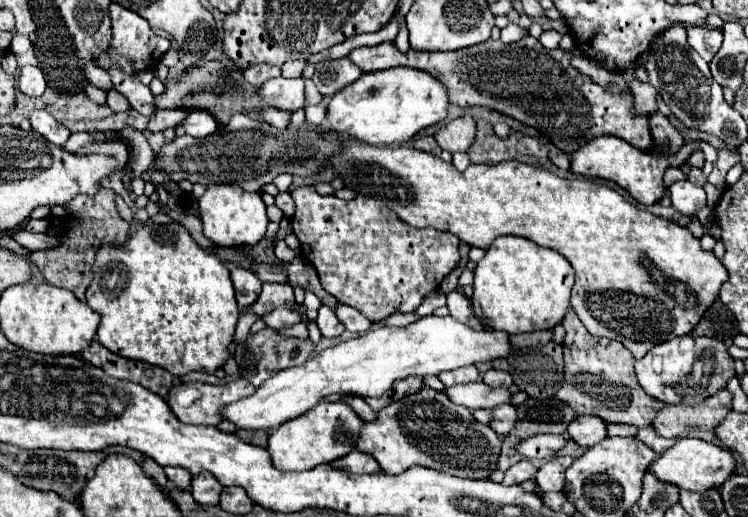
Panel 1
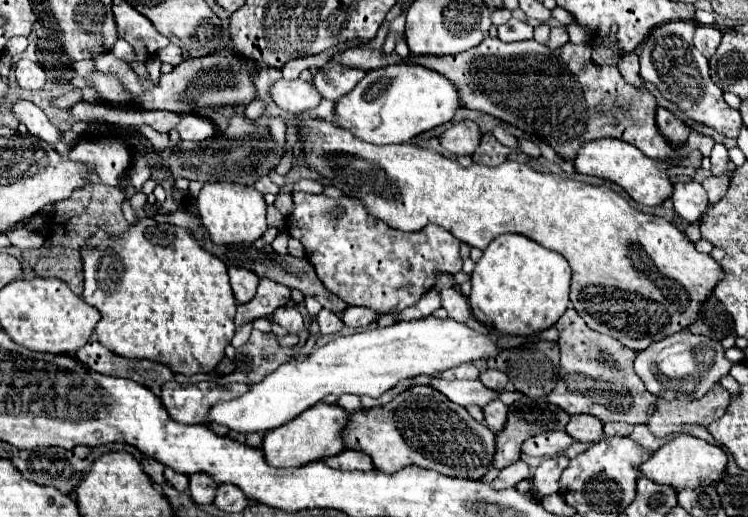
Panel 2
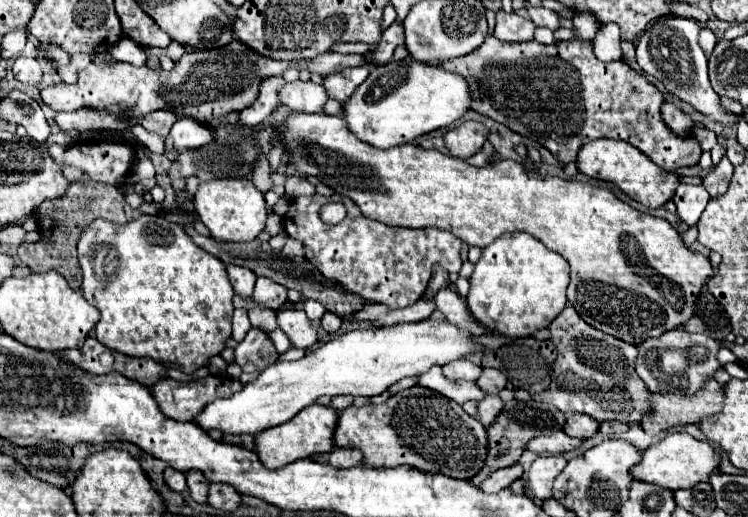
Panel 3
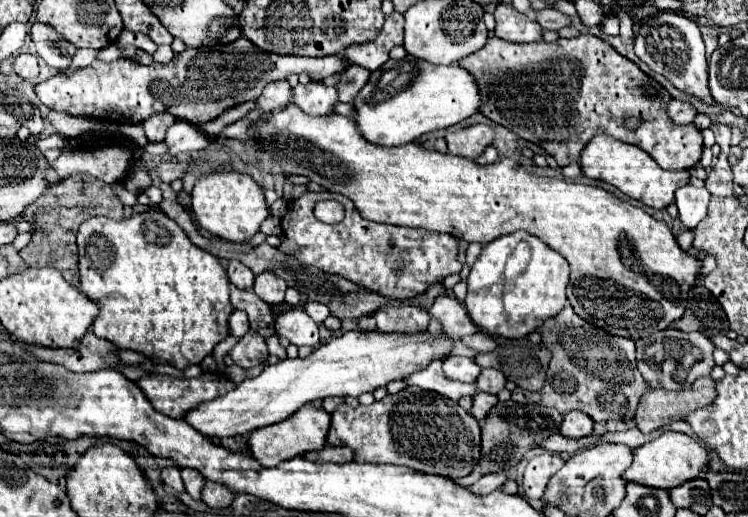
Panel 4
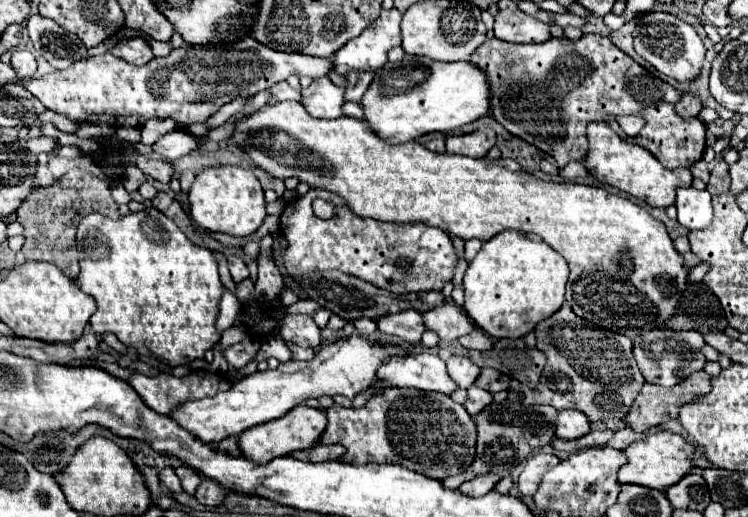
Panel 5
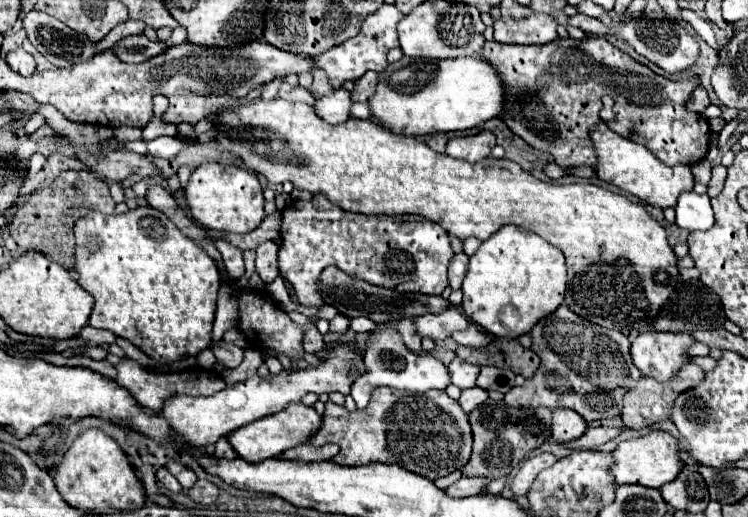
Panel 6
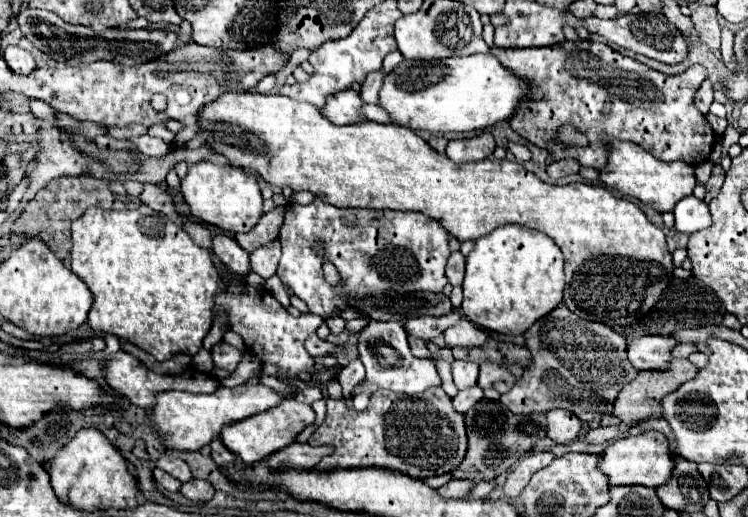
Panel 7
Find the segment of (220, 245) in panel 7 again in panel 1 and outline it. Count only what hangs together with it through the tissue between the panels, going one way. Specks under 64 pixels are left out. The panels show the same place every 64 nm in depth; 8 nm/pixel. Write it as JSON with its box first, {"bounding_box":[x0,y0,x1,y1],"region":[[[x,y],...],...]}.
{"bounding_box":[230,266,262,310],"region":[[[238,266],[230,268],[230,276],[232,276],[234,288],[236,288],[238,306],[242,310],[252,306],[256,302],[256,298],[260,296],[260,292],[262,292],[262,282],[258,280],[258,276],[254,272],[250,272],[246,268],[238,268]]]}

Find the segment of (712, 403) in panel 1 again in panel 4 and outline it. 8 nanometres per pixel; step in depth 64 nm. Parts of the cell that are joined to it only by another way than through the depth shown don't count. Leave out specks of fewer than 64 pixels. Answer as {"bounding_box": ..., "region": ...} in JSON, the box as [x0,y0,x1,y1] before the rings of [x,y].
{"bounding_box":[634,376,716,434],"region":[[[710,376],[698,378],[690,390],[682,392],[650,388],[640,400],[634,424],[644,434],[652,434],[662,426],[674,420],[684,420],[690,412],[712,404],[714,398],[716,398],[716,382]]]}

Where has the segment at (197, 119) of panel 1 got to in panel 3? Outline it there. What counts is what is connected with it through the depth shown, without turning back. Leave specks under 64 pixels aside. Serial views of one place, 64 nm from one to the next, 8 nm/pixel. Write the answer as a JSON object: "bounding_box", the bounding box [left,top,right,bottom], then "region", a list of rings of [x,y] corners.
{"bounding_box":[170,118,212,148],"region":[[[180,118],[172,130],[170,130],[172,138],[174,138],[174,148],[200,148],[204,144],[212,142],[212,128],[208,124],[196,124],[196,120],[188,120]]]}

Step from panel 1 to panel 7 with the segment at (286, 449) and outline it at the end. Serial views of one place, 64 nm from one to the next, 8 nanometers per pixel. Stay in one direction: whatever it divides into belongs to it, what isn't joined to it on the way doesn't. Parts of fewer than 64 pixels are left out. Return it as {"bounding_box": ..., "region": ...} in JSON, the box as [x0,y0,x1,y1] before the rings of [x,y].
{"bounding_box":[220,398,314,464],"region":[[[294,398],[290,400],[282,400],[276,408],[268,410],[268,412],[262,412],[262,414],[256,414],[252,418],[246,418],[238,424],[230,424],[222,430],[220,438],[224,440],[224,446],[234,452],[242,462],[246,464],[254,464],[254,462],[260,462],[264,458],[268,458],[270,454],[278,452],[280,448],[286,448],[288,444],[296,442],[296,436],[310,424],[314,424],[314,410],[312,406],[308,404],[302,404]]]}

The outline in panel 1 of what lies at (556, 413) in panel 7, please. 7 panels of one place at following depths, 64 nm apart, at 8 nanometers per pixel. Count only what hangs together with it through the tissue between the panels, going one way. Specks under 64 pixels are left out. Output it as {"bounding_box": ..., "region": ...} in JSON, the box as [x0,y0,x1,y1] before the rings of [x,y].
{"bounding_box":[568,416,606,448],"region":[[[578,416],[570,422],[568,434],[576,444],[590,448],[606,438],[606,422],[596,416]]]}

